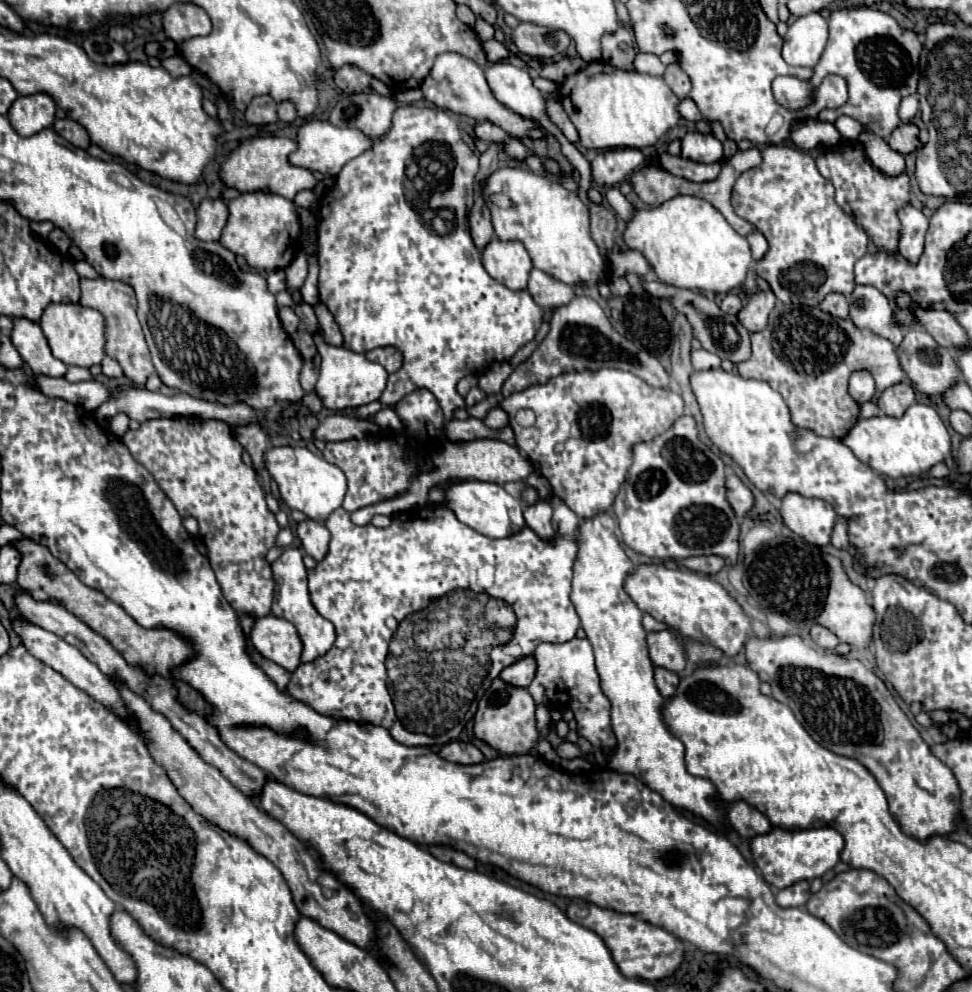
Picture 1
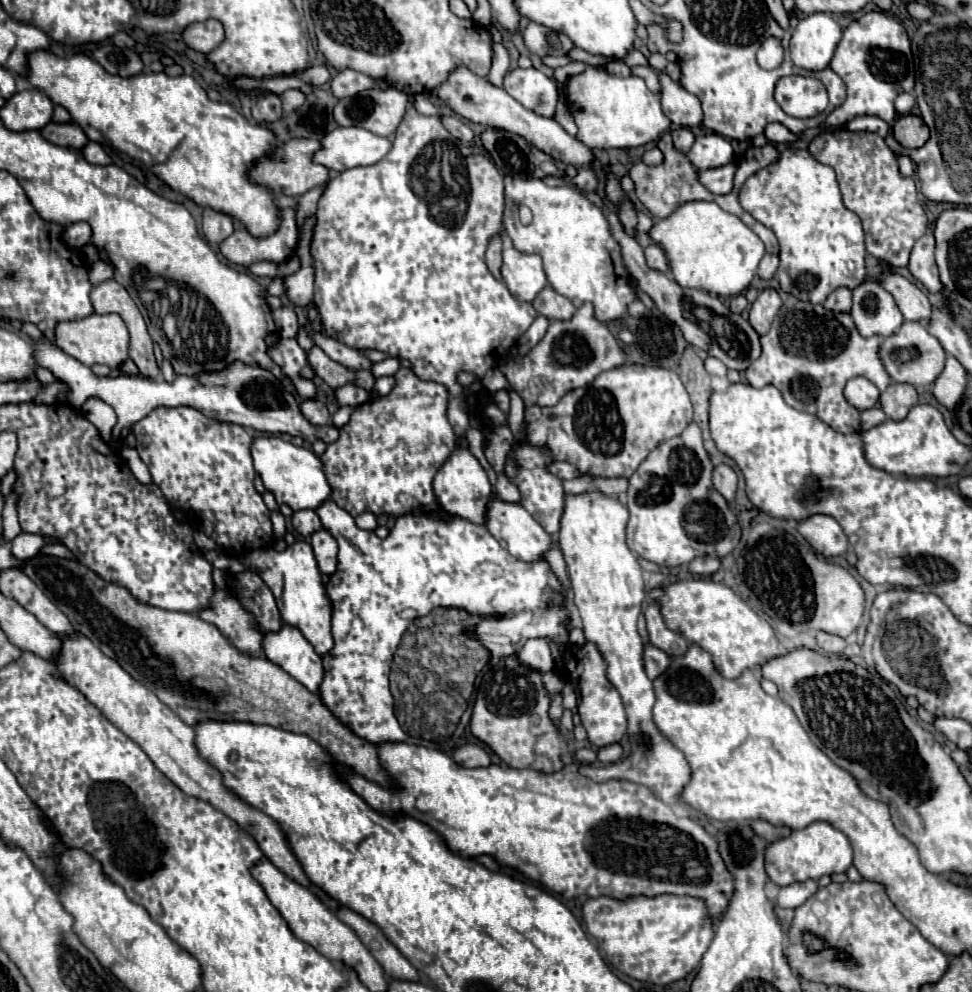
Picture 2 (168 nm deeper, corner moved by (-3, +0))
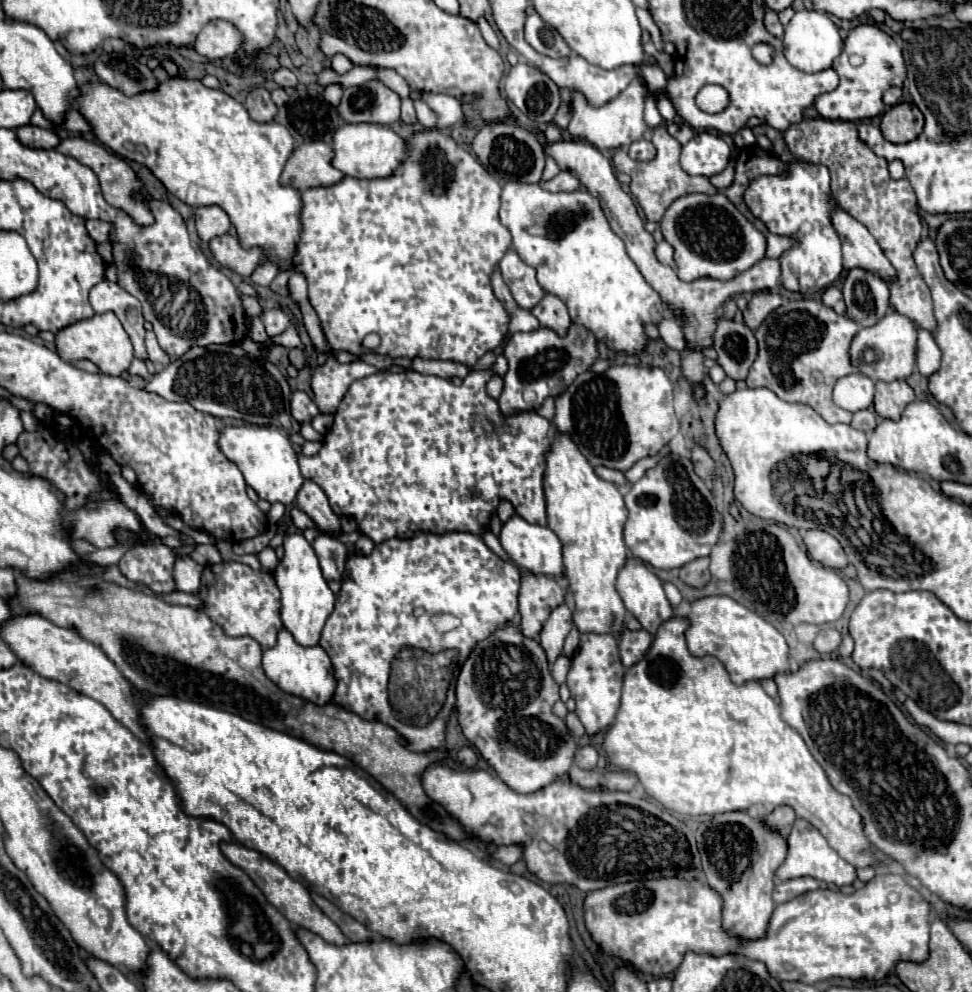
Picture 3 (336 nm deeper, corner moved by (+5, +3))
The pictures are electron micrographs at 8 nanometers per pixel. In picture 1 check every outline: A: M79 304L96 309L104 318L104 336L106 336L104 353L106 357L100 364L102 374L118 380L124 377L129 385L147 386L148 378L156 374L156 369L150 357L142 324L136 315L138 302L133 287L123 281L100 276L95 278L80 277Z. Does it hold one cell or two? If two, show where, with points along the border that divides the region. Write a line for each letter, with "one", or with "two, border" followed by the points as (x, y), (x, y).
A: two, border (106, 356), (110, 356), (119, 365), (124, 376)

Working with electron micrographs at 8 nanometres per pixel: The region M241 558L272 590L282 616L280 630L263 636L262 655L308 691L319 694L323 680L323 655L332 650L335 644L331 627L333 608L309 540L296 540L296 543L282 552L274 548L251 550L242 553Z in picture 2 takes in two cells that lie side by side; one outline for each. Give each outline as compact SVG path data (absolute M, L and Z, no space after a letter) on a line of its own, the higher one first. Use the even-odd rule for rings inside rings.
M296 540L296 543L282 552L274 548L251 550L242 553L241 558L272 590L283 624L299 629L318 655L326 655L332 650L335 644L331 627L332 603L309 540Z
M282 624L280 630L266 633L261 640L262 655L286 671L311 693L319 694L323 680L323 656L304 638L299 629Z

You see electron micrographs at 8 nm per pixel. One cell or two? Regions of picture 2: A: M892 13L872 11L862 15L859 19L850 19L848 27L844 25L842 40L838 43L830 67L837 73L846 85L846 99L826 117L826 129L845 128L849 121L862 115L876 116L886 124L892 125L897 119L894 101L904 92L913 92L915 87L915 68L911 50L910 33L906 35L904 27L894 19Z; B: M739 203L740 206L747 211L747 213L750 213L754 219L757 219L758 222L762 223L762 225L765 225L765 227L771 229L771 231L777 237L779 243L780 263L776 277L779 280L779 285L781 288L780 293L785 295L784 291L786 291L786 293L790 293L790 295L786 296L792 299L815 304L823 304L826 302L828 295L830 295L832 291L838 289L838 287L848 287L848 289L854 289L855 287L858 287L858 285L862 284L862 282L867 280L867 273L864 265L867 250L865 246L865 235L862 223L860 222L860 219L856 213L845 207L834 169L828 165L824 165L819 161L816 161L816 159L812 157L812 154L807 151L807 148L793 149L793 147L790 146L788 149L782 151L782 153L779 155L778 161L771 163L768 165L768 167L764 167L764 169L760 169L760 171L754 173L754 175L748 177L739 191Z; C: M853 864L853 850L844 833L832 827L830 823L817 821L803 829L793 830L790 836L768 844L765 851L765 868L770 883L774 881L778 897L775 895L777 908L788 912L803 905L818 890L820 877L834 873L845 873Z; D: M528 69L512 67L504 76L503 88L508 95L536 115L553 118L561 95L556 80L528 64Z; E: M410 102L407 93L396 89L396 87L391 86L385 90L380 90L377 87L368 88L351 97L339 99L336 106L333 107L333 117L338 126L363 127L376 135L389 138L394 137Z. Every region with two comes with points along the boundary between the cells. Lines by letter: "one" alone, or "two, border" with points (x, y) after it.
A: one
B: one
C: two, border (815, 880), (808, 878), (778, 888)
D: one
E: one

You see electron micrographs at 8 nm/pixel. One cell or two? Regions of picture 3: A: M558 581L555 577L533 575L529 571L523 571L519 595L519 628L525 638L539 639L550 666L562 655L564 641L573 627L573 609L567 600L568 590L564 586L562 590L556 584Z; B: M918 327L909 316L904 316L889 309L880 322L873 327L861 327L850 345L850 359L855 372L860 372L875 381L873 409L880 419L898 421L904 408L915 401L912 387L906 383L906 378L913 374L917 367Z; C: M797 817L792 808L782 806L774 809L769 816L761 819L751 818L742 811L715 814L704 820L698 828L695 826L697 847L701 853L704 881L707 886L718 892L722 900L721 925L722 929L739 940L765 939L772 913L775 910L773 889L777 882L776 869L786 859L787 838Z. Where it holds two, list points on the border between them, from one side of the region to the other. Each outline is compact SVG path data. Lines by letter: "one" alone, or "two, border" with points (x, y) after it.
A: two, border (566, 600), (562, 601), (549, 614), (538, 634), (539, 638)
B: two, border (875, 381), (891, 381), (894, 379), (904, 381)
C: two, border (762, 820), (762, 824), (767, 829), (777, 832), (784, 839)

